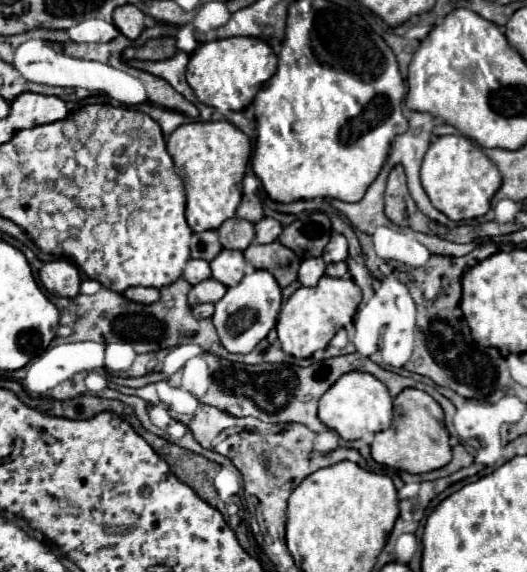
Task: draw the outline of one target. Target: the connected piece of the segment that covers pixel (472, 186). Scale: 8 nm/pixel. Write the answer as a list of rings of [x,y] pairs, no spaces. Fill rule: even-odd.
[[[464,135],[438,137],[424,155],[420,171],[422,187],[428,193],[432,205],[452,221],[476,219],[488,213],[490,201],[502,183],[498,167]]]

